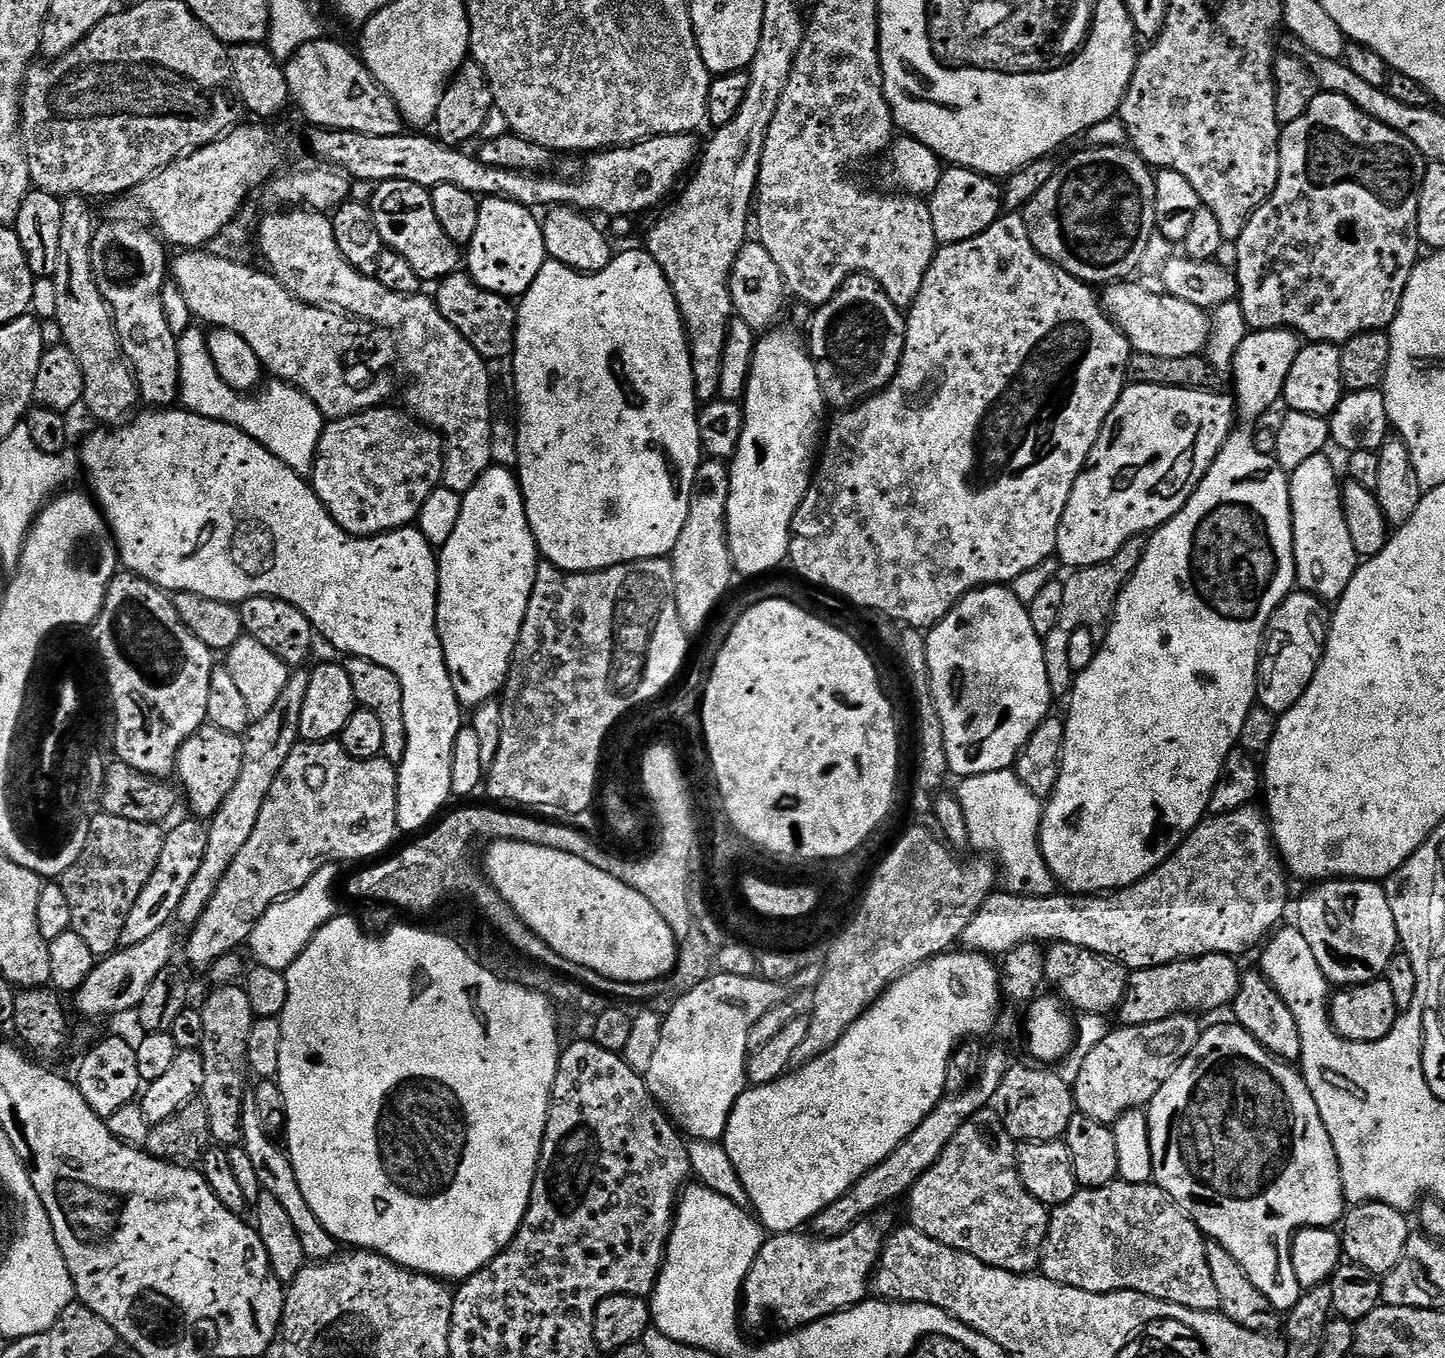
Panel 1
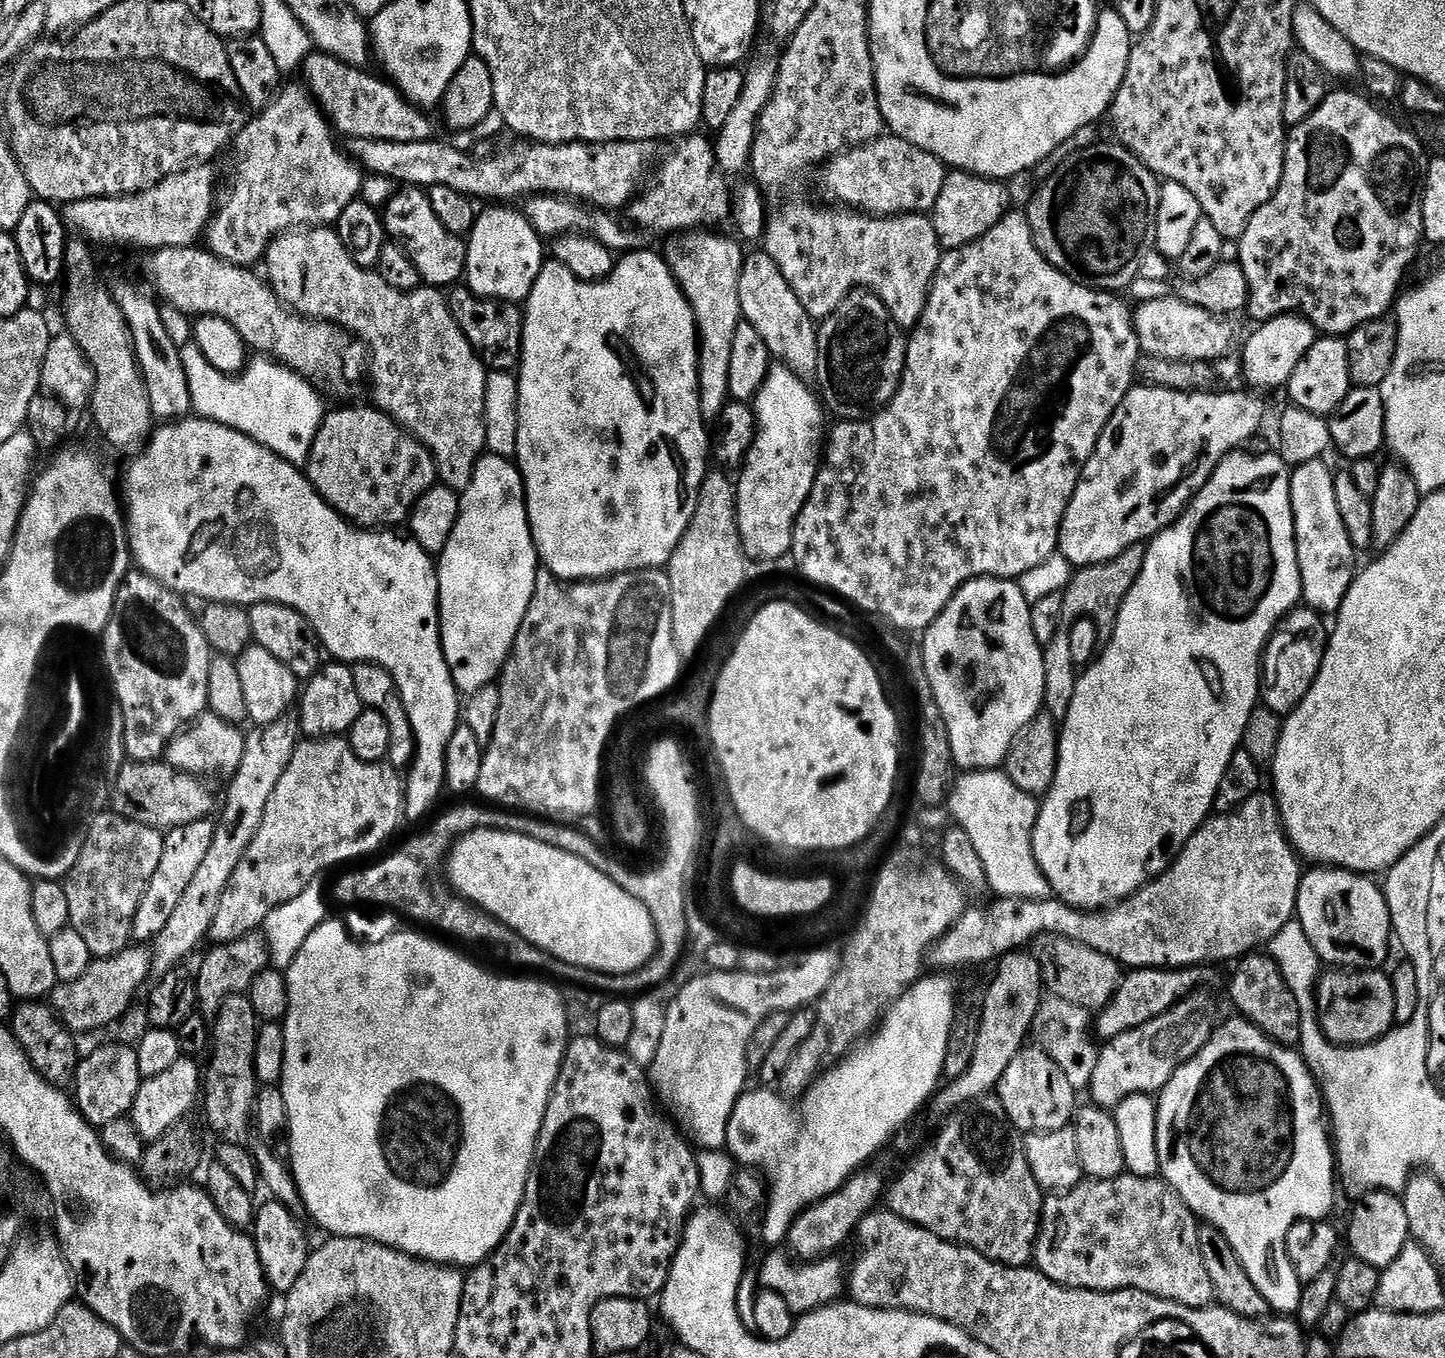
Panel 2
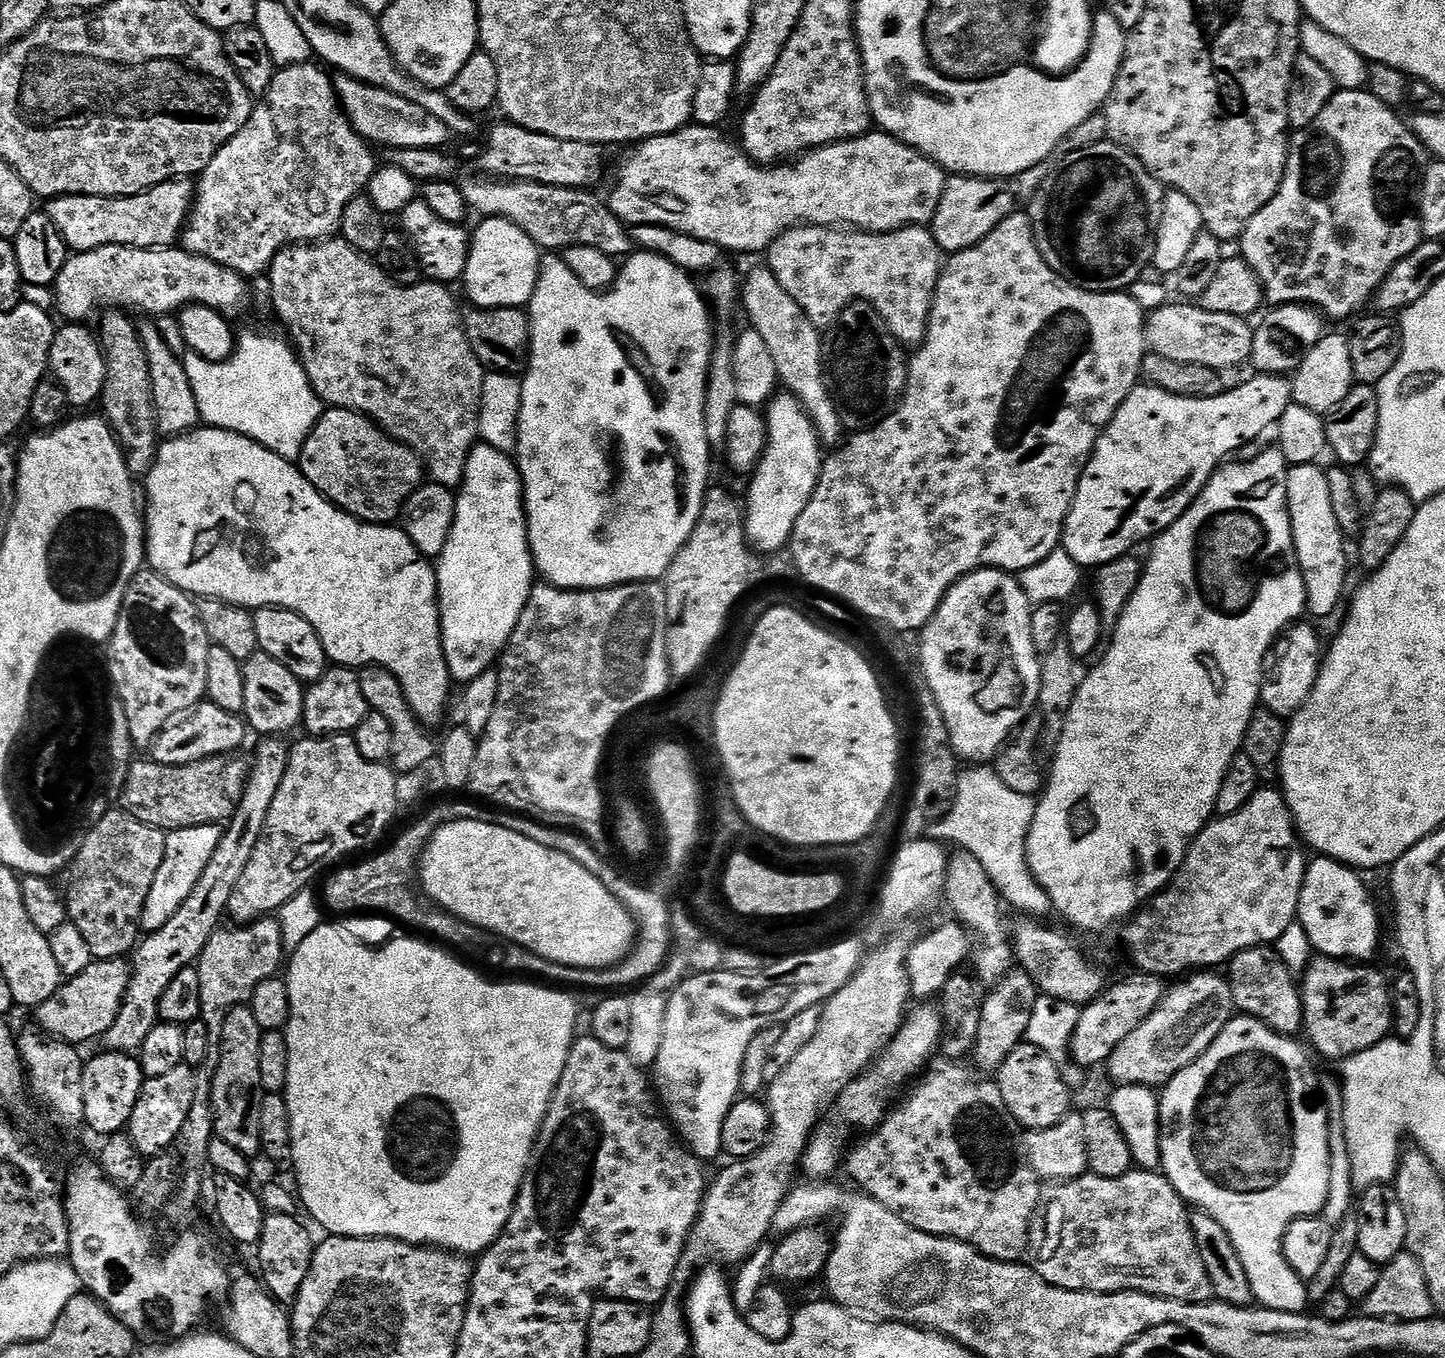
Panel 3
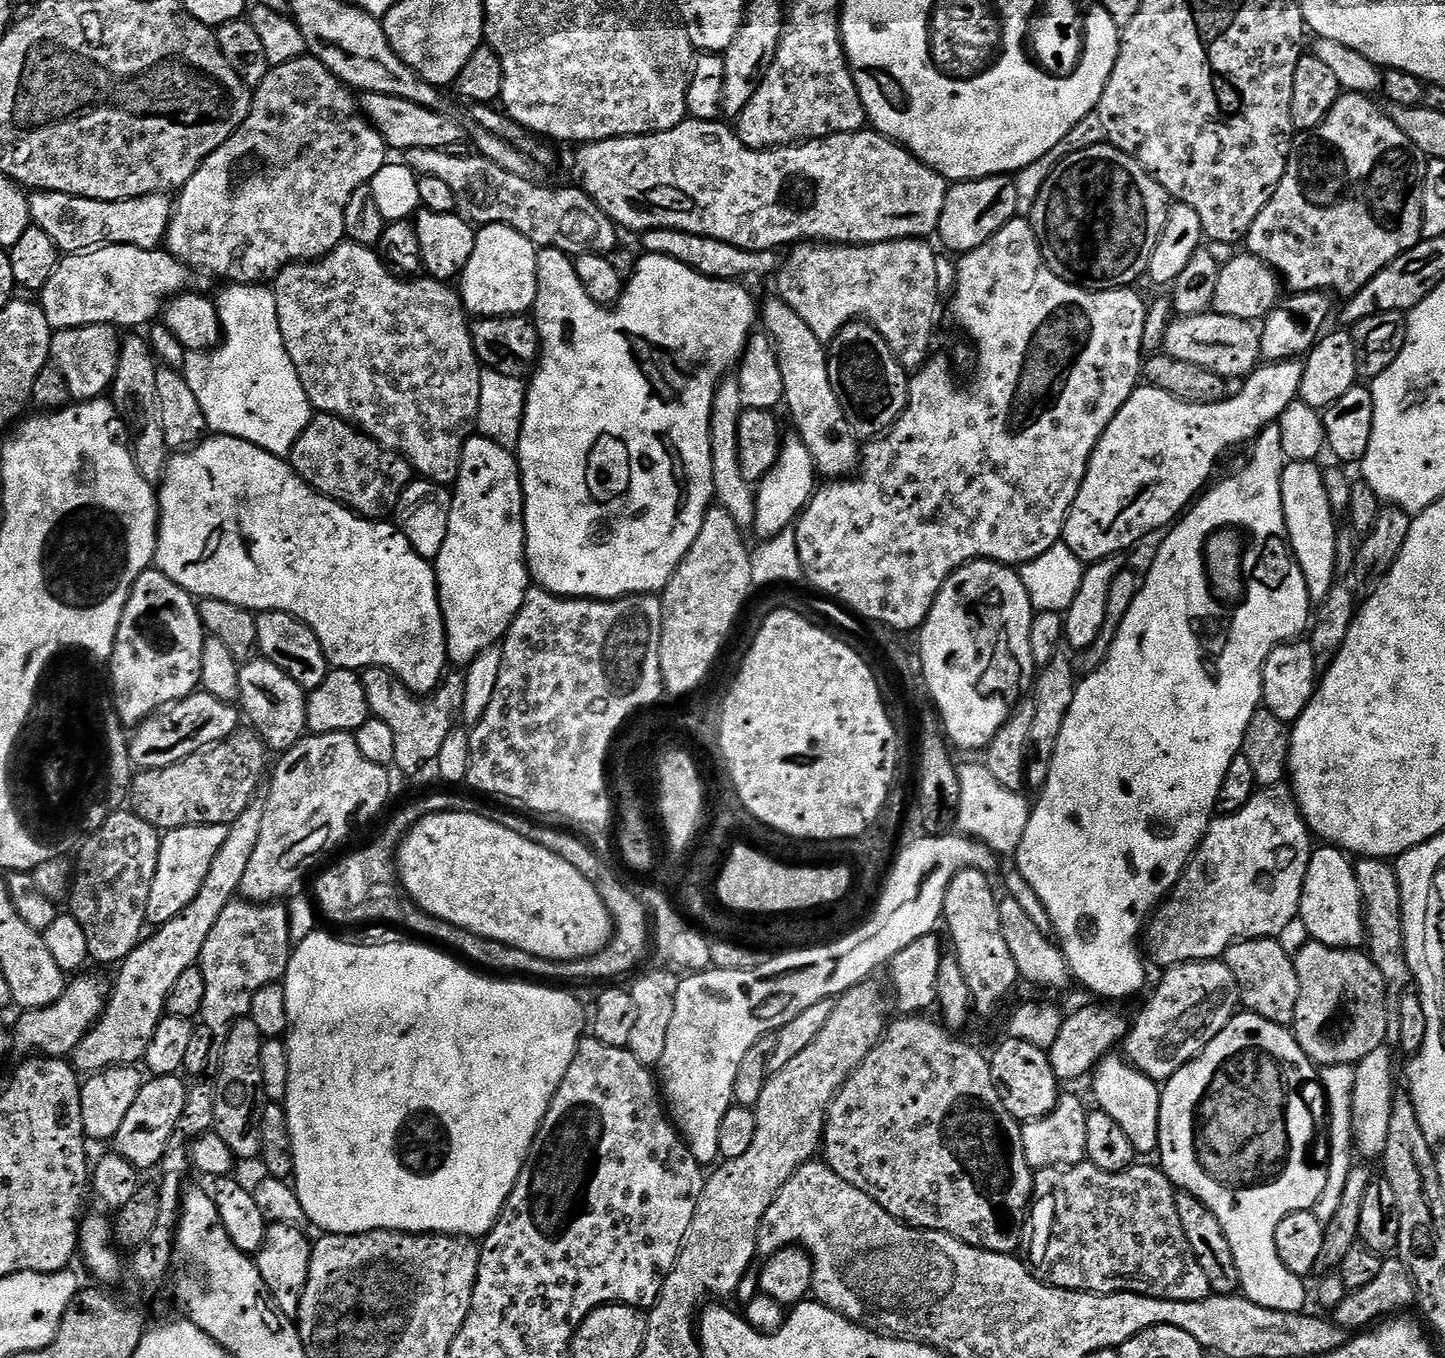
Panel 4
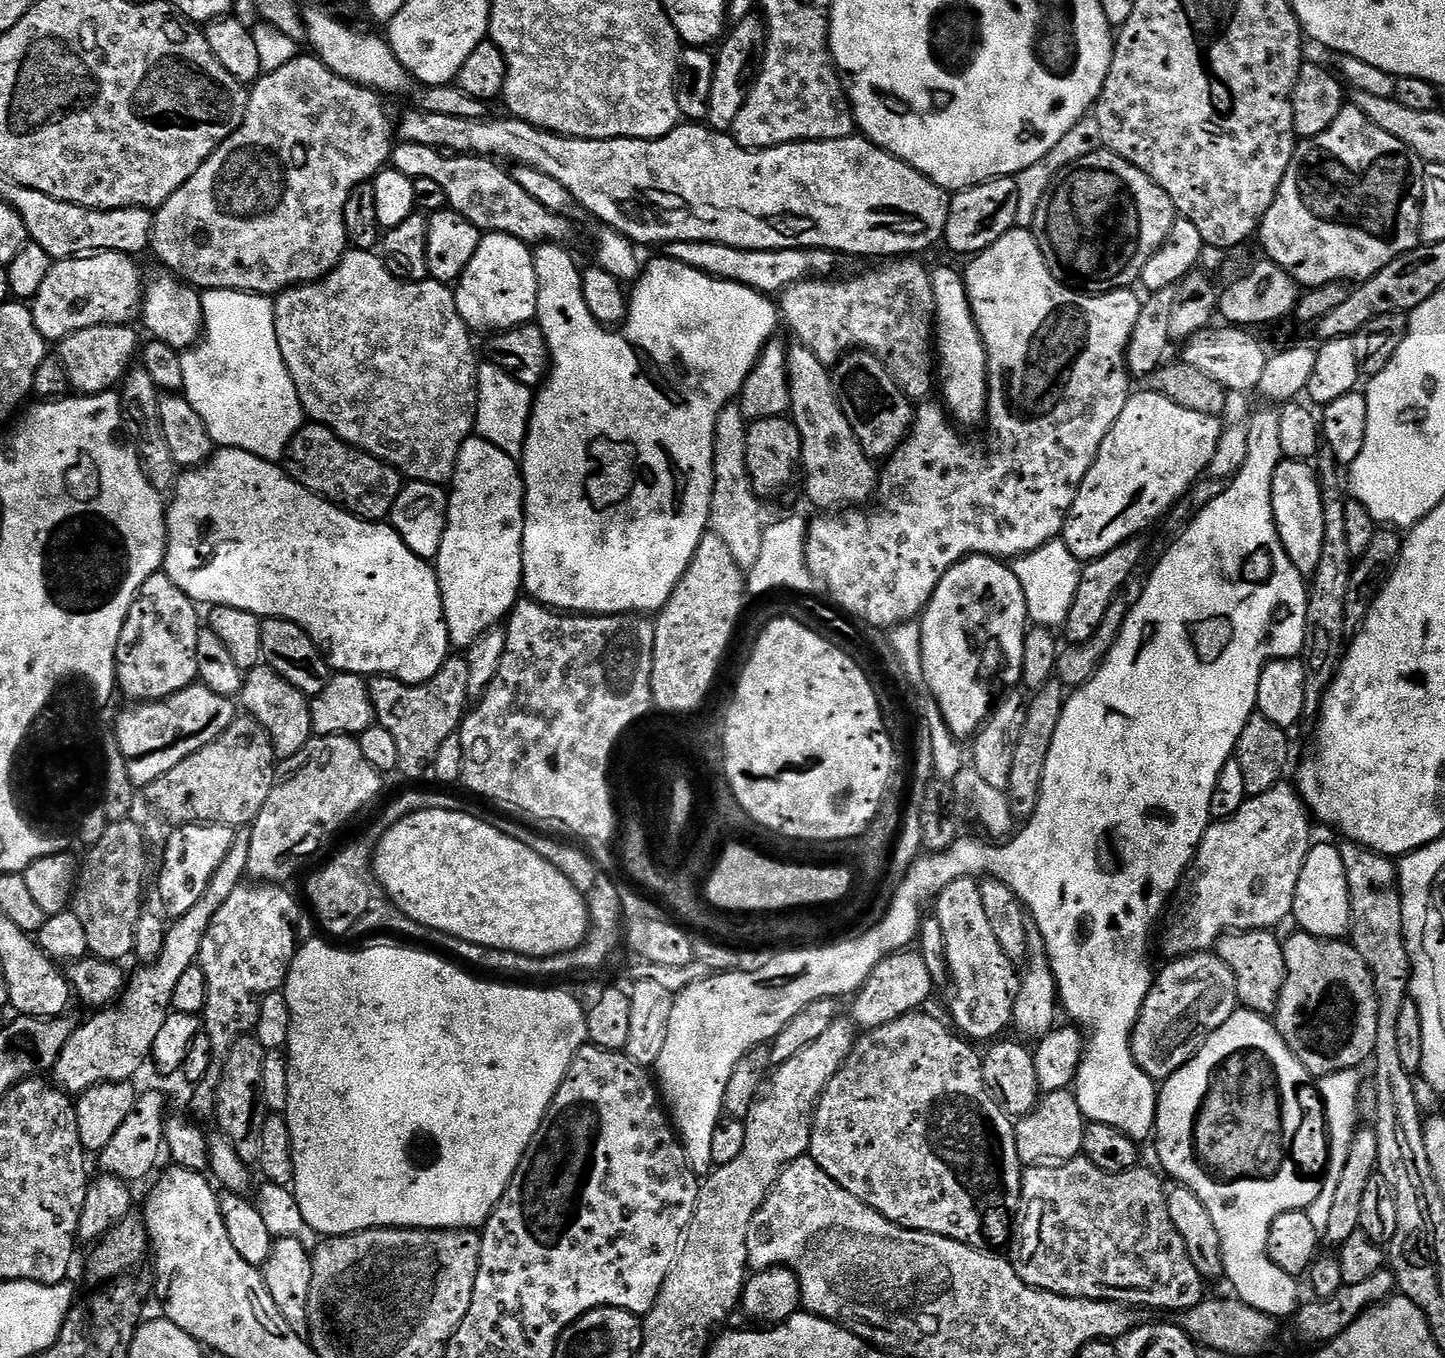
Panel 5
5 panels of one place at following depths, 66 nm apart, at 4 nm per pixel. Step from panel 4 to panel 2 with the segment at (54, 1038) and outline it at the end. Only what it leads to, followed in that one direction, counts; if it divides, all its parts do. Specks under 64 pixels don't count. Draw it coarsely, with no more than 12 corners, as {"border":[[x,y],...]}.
{"border":[[129,946],[57,983],[52,1009],[69,1032],[108,1028],[152,976]]}

